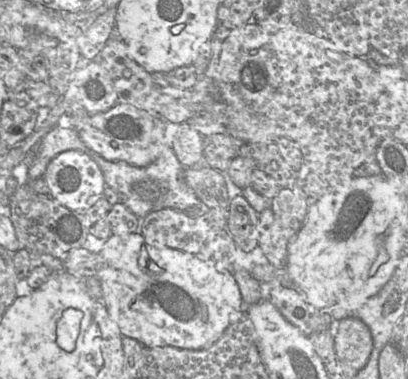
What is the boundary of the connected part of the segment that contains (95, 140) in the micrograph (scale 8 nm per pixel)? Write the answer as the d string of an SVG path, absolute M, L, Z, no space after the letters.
M117 103L109 110L90 114L84 126L76 130L81 141L91 151L107 161L122 161L135 167L154 162L166 146L165 122L129 104Z

